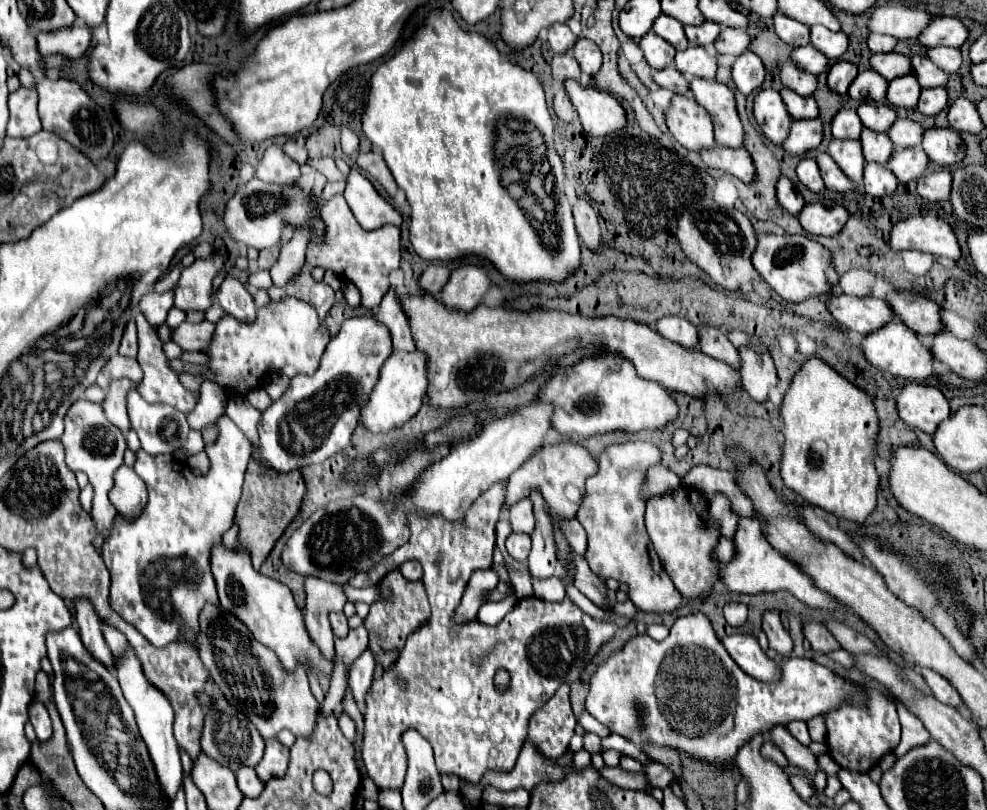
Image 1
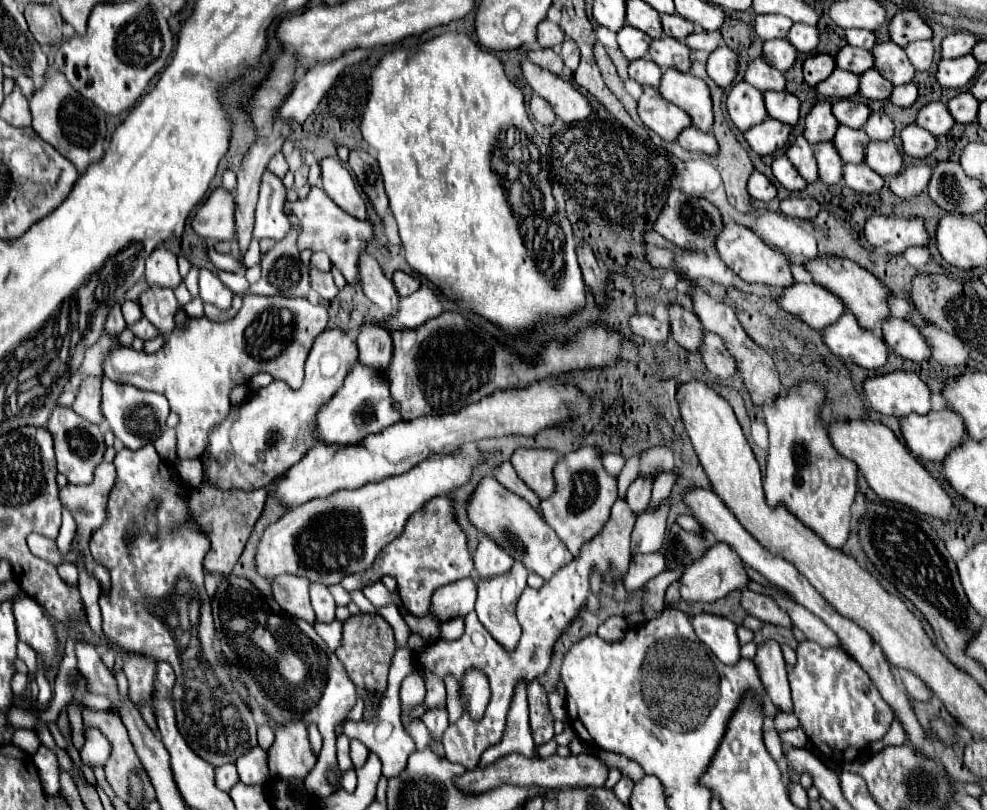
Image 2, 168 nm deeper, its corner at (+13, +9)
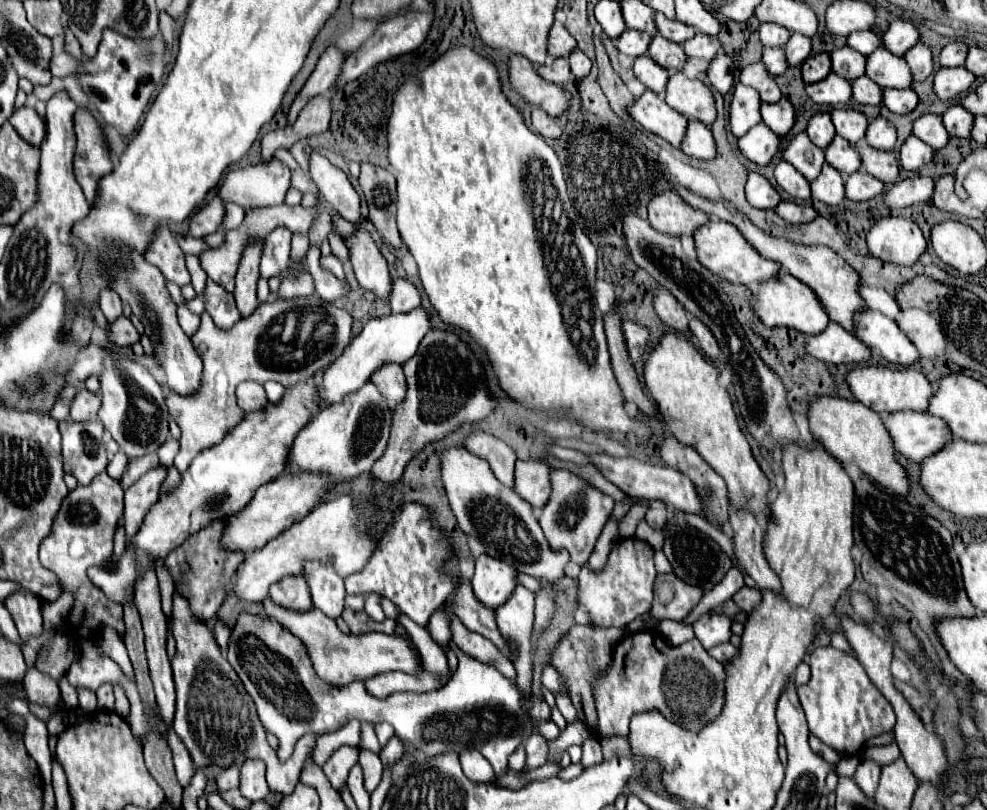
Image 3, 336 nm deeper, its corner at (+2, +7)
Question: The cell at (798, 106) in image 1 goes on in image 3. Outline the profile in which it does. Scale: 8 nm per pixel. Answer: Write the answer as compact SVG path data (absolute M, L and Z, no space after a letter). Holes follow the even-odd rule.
M782 97L778 103L762 103L760 107L760 113L762 113L762 121L778 135L788 135L790 129L794 127L796 123L796 111L794 111L794 105Z

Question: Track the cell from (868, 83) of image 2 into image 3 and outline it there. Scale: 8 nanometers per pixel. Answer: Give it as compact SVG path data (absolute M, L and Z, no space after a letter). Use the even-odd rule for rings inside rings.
M862 75L852 81L852 91L854 91L854 101L864 103L864 105L880 105L882 103L882 91L870 77Z

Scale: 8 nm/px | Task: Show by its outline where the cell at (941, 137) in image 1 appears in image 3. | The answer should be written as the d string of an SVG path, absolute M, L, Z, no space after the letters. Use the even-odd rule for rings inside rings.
M910 135L900 147L900 165L904 169L916 171L922 165L930 163L932 157L934 157L934 149L928 143L922 143L916 135Z

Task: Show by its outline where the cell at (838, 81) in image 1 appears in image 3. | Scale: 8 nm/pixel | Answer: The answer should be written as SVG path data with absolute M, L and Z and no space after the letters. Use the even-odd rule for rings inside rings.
M820 53L820 55L812 55L804 61L802 67L802 75L806 83L816 83L826 79L826 75L830 75L830 55L828 53Z

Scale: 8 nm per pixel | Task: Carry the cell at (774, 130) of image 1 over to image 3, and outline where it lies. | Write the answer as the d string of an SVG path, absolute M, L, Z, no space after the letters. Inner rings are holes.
M742 83L734 87L732 103L730 103L730 129L736 137L746 135L748 129L752 129L762 121L762 117L758 115L760 105L762 99L758 99L758 91Z

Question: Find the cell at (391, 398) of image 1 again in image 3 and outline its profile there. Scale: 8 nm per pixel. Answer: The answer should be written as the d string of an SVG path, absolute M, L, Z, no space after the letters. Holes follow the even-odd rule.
M374 381L366 383L354 395L346 395L342 403L334 407L324 407L296 437L290 457L288 473L300 473L302 469L314 469L330 473L336 483L354 479L366 471L382 457L390 437L392 411L382 399L382 393Z

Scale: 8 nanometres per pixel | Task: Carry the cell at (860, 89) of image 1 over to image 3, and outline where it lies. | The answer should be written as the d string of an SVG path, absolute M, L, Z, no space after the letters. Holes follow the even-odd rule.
M830 73L826 79L812 83L806 87L808 97L820 105L840 105L850 101L850 81L842 79L840 75Z

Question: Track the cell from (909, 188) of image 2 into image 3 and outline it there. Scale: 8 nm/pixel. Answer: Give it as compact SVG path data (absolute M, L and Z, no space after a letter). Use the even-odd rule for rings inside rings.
M918 175L914 179L904 179L888 187L884 201L888 207L908 207L914 203L930 201L932 193L934 193L934 179Z

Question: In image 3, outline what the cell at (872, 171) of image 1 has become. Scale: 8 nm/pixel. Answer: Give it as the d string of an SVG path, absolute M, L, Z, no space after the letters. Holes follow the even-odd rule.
M862 169L846 177L846 197L852 201L868 201L880 195L882 191L884 183L880 179L874 179L872 175L866 175L866 171Z

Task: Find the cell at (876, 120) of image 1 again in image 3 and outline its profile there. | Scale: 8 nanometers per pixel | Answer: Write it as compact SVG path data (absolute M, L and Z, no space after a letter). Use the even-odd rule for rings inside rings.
M834 109L832 113L832 121L836 125L836 133L842 135L844 139L848 139L850 143L856 143L858 139L862 139L866 135L866 115L856 111L856 109Z

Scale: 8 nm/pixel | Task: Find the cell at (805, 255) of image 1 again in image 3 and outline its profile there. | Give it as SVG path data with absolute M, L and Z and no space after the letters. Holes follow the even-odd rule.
M712 219L710 225L700 227L694 233L694 241L698 247L698 261L720 279L748 287L752 283L762 283L762 279L774 279L774 275L780 273L778 263L758 255L758 251L754 251L754 247L742 239L742 233L732 223L726 223L722 219Z

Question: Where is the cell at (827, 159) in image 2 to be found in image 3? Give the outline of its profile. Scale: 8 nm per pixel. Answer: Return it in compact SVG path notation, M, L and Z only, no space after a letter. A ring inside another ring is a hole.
M824 163L822 173L810 183L812 197L826 205L838 205L844 199L844 177L838 169Z

